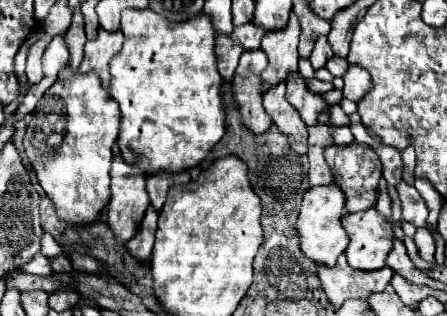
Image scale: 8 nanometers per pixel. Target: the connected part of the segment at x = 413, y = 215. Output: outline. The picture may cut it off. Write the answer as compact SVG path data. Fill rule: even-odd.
M399 183L397 191L401 197L401 205L403 205L403 219L413 223L416 228L427 227L426 219L429 211L423 197L417 193L417 189L405 183Z

